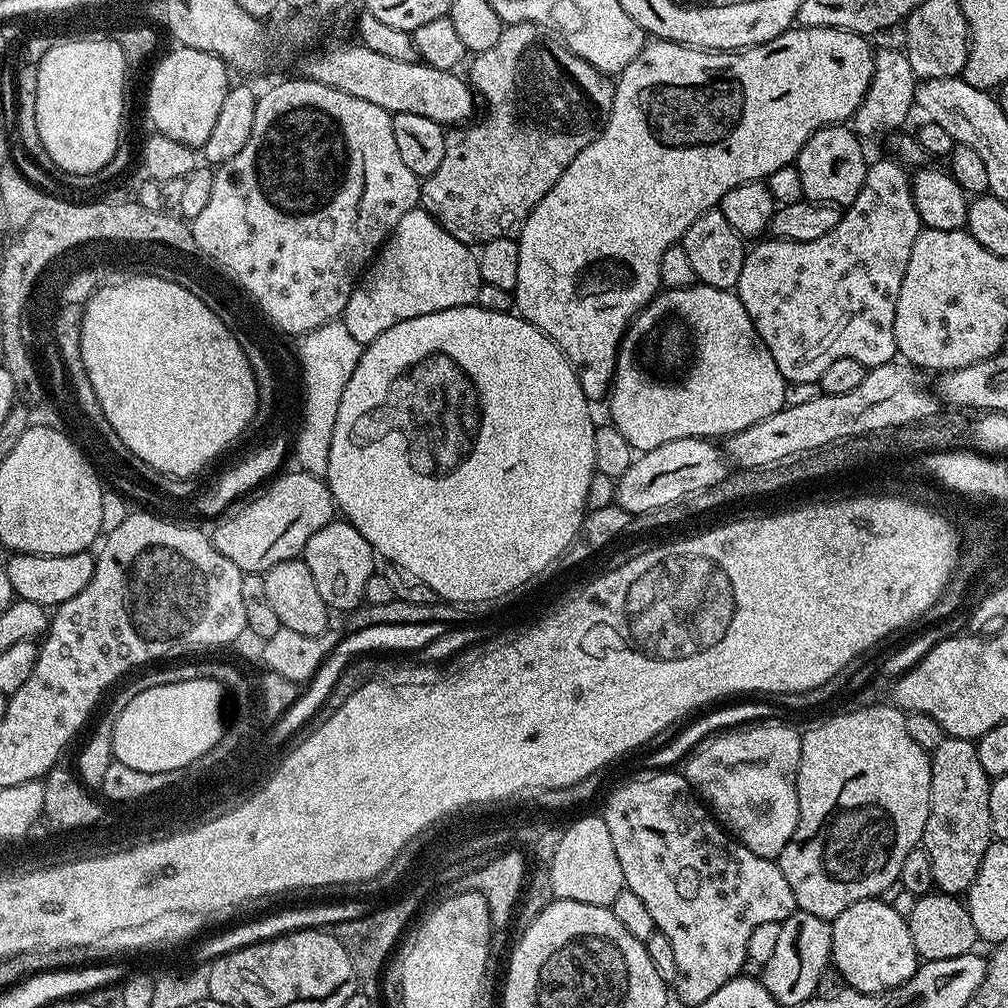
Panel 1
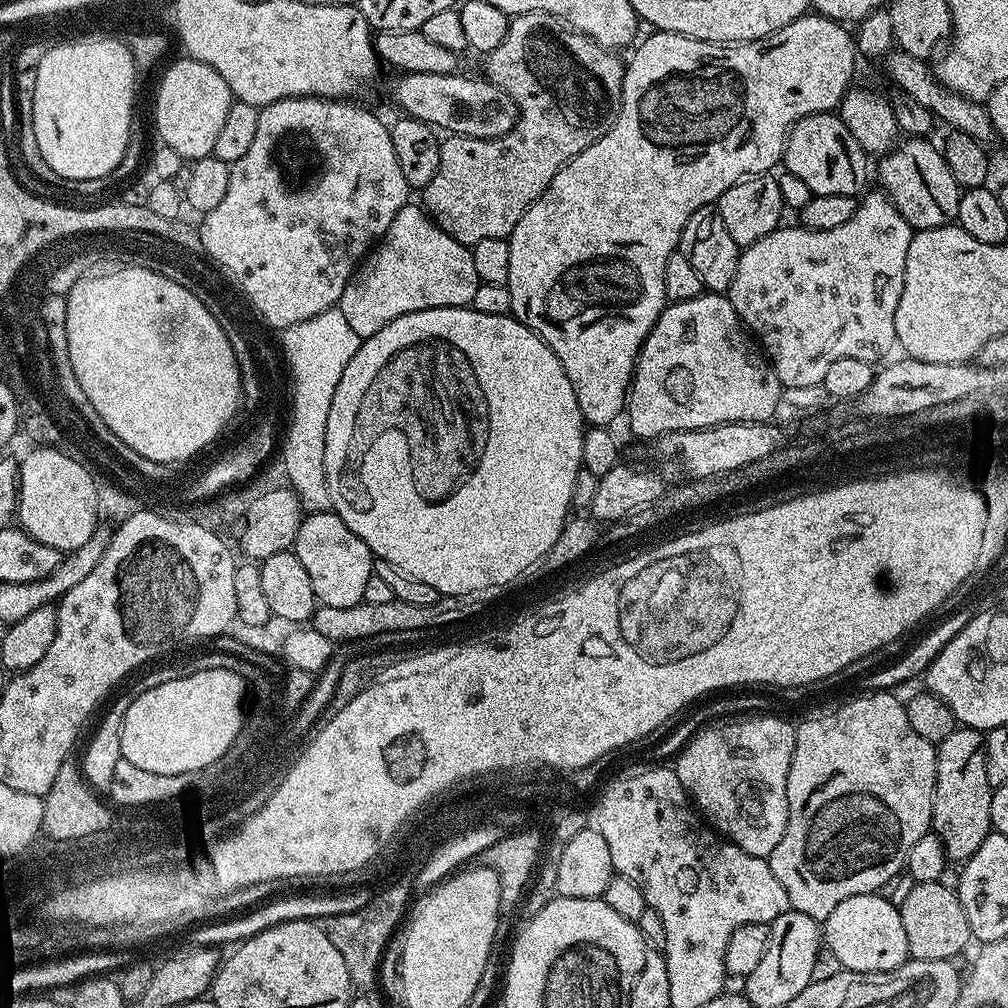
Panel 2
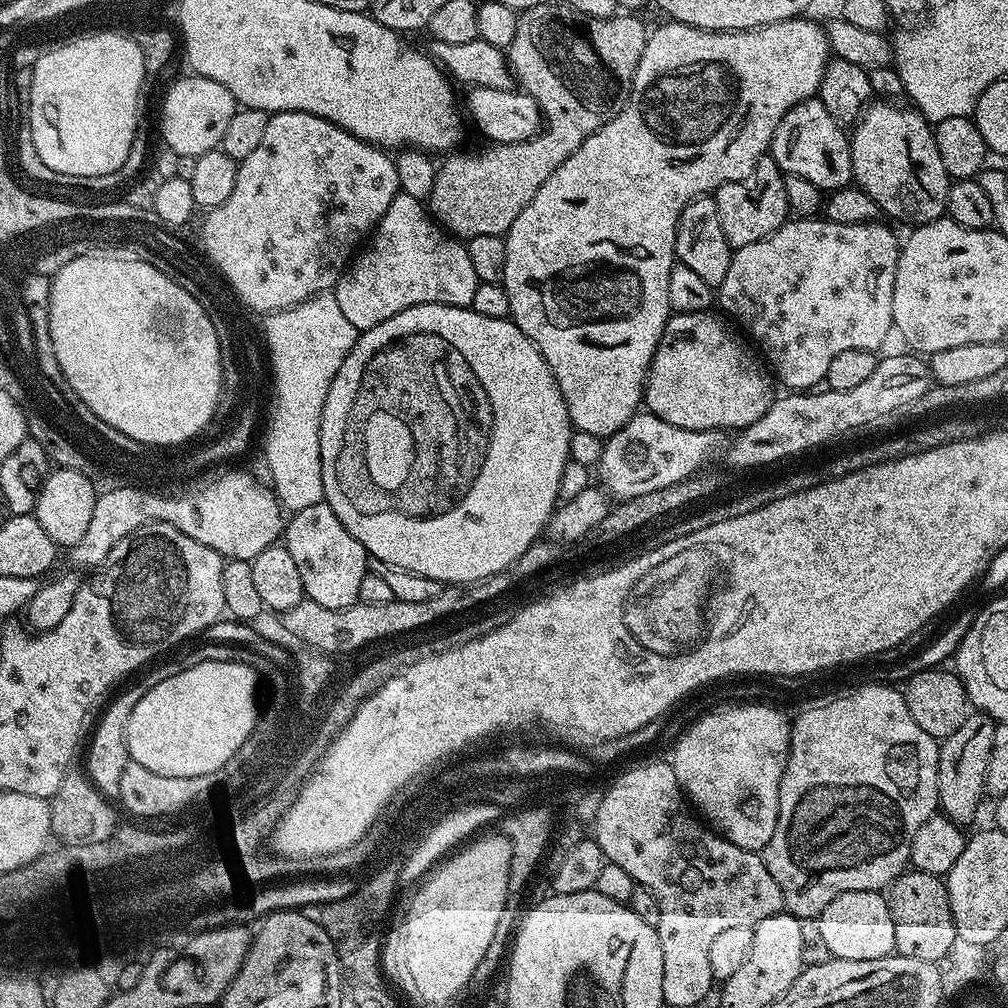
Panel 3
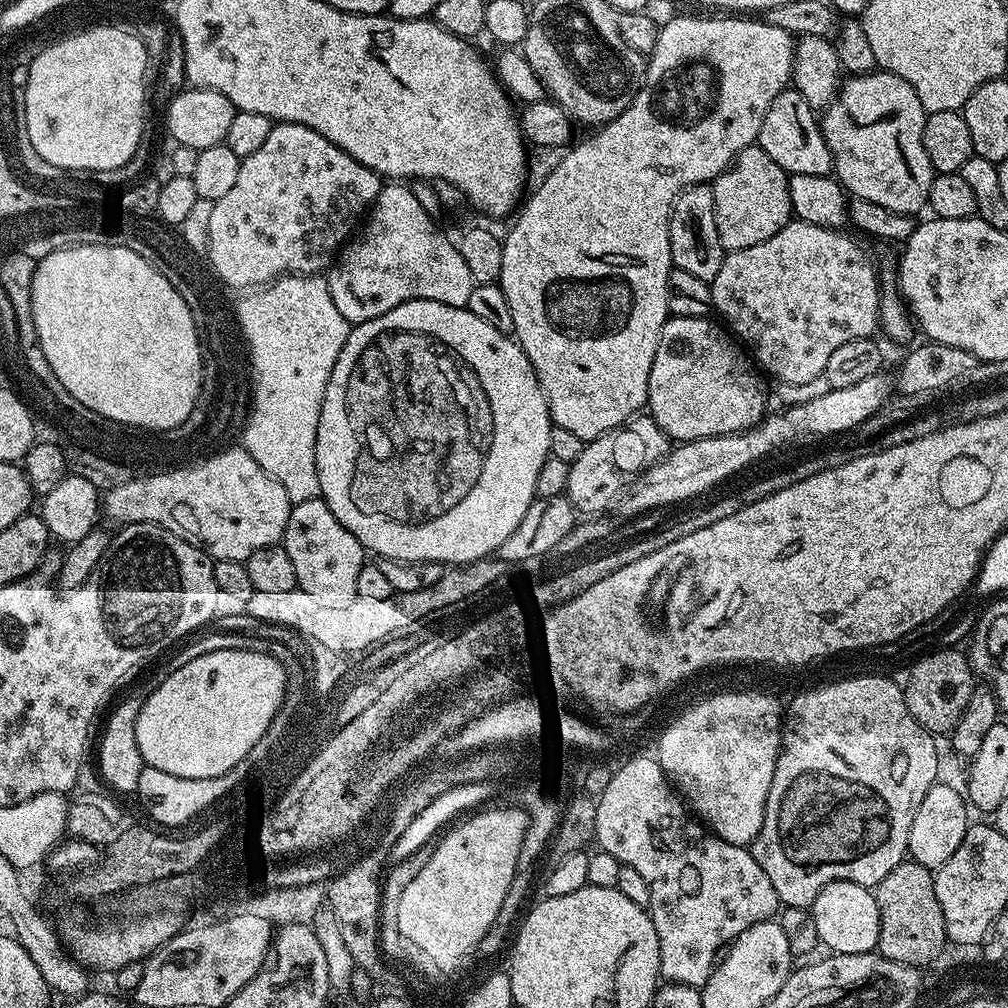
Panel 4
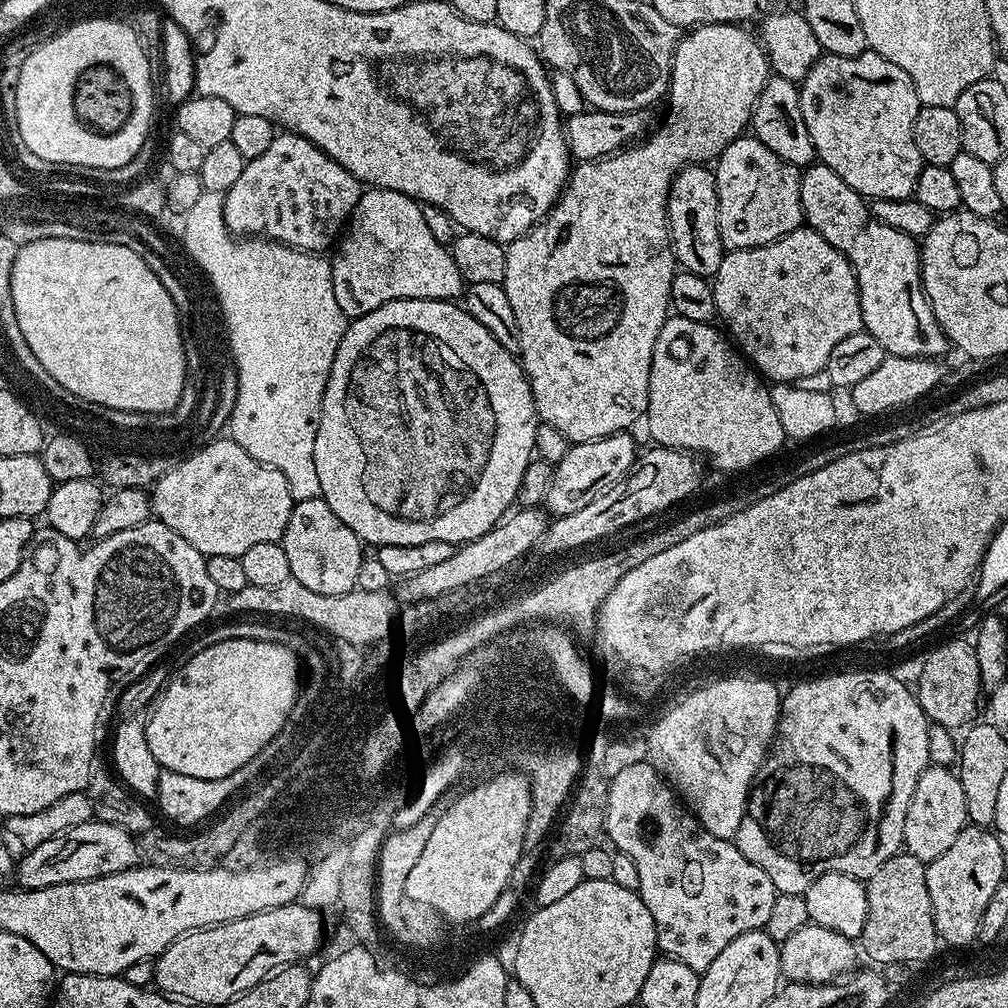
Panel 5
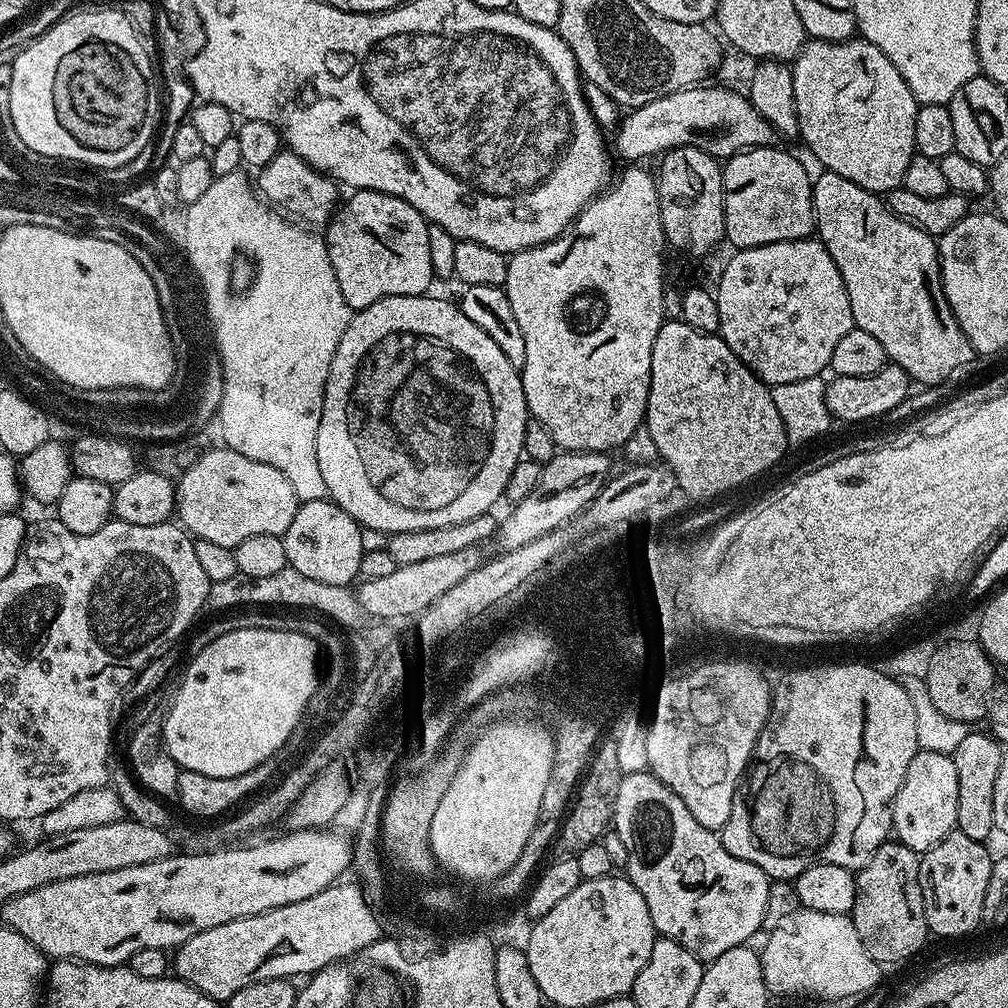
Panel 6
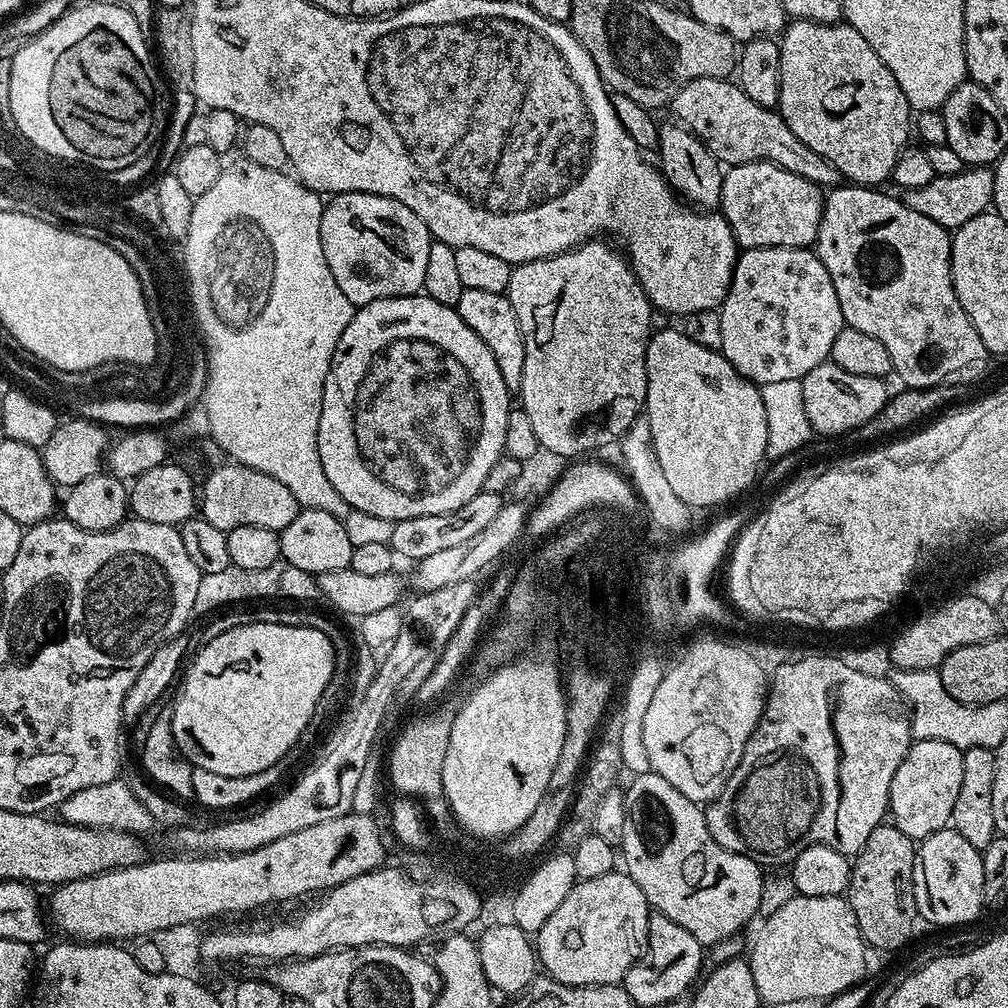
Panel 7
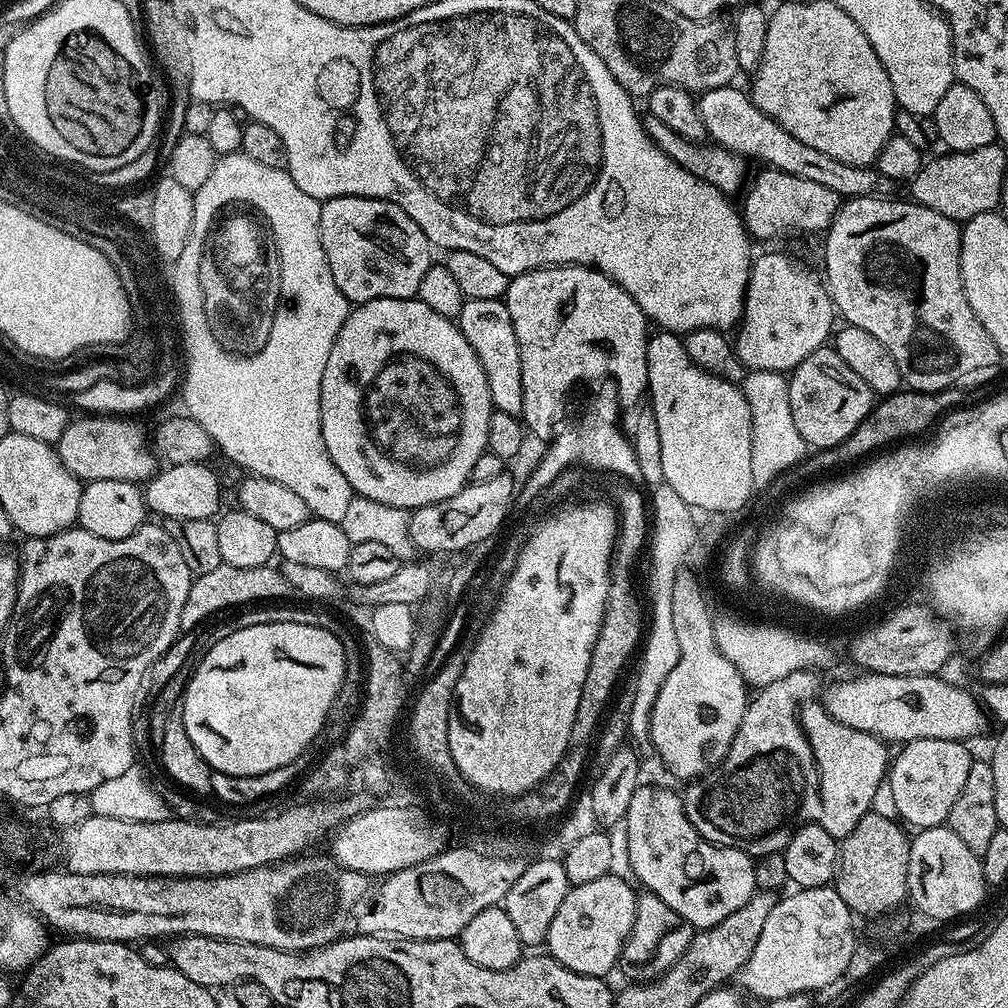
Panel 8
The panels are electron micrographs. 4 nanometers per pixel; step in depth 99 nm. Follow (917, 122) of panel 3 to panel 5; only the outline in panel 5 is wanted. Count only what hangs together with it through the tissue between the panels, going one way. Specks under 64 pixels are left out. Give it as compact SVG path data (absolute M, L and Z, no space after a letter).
M871 50L857 56L824 54L799 81L798 87L802 118L806 121L806 130L810 130L810 142L814 142L819 163L830 166L846 186L869 201L915 197L918 174L925 165L918 154L918 146L914 146L914 118L918 118L922 105L910 74L906 74L902 66L886 62L886 58Z

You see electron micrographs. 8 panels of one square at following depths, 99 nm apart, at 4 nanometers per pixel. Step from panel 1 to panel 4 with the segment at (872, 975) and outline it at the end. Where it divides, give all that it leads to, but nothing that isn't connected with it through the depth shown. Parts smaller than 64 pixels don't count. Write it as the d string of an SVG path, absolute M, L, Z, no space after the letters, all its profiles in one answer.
M839 880L830 882L814 898L810 909L817 927L819 943L829 953L862 954L877 951L880 942L880 911L876 893L871 888L863 888L854 882Z

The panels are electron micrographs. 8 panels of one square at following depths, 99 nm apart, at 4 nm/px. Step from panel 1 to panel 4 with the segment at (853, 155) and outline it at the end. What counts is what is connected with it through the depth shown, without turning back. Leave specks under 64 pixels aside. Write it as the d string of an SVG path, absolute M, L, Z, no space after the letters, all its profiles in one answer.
M795 87L785 88L776 95L774 102L770 102L770 110L766 110L766 118L762 118L758 146L789 174L826 176L832 172L830 146L826 146L824 141L817 109L812 108Z

